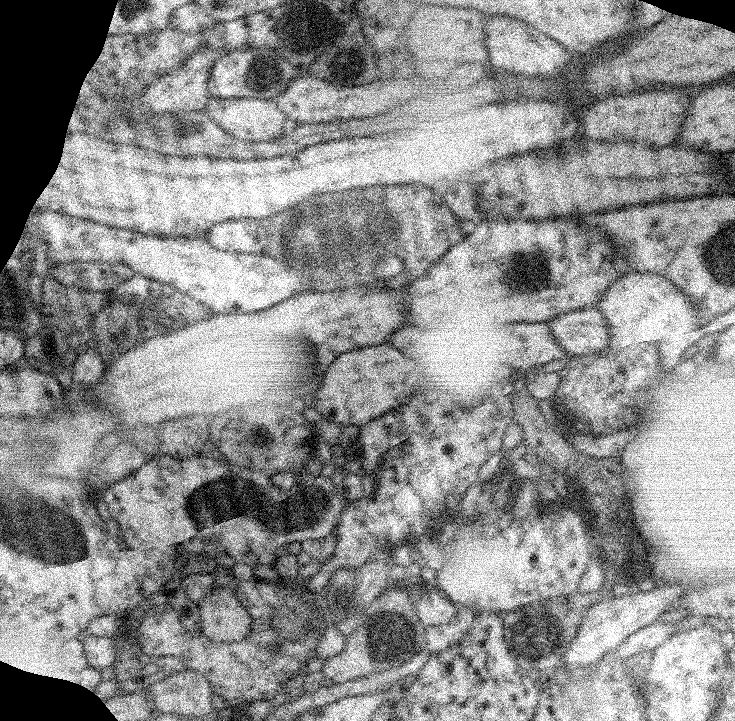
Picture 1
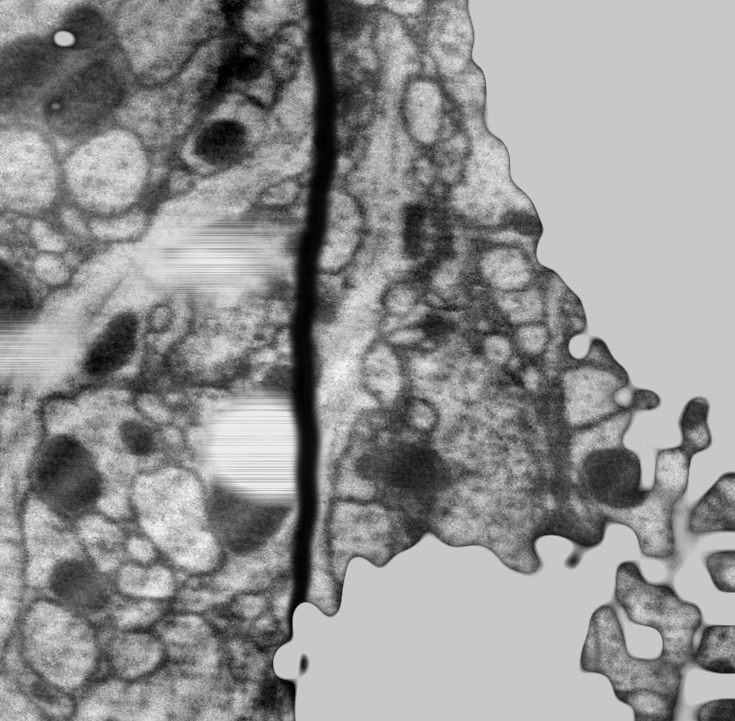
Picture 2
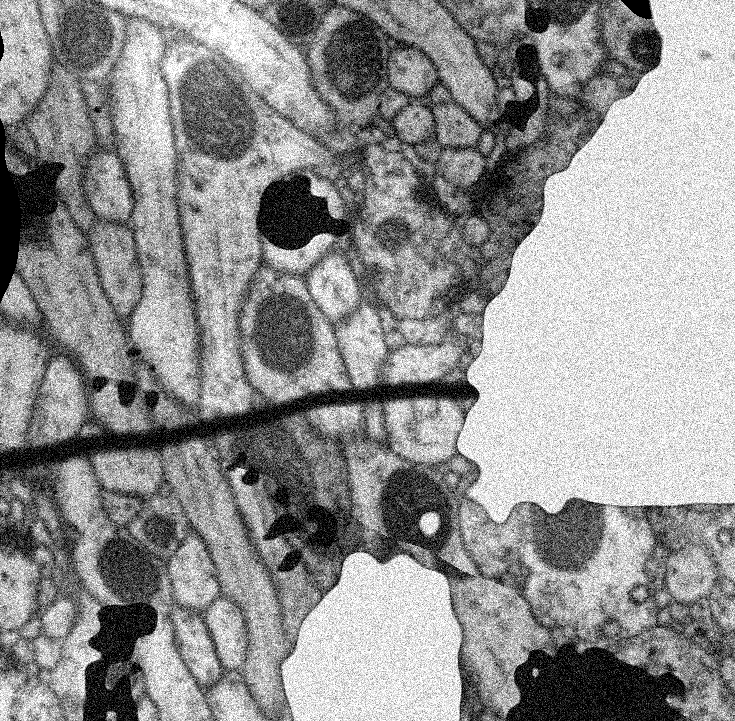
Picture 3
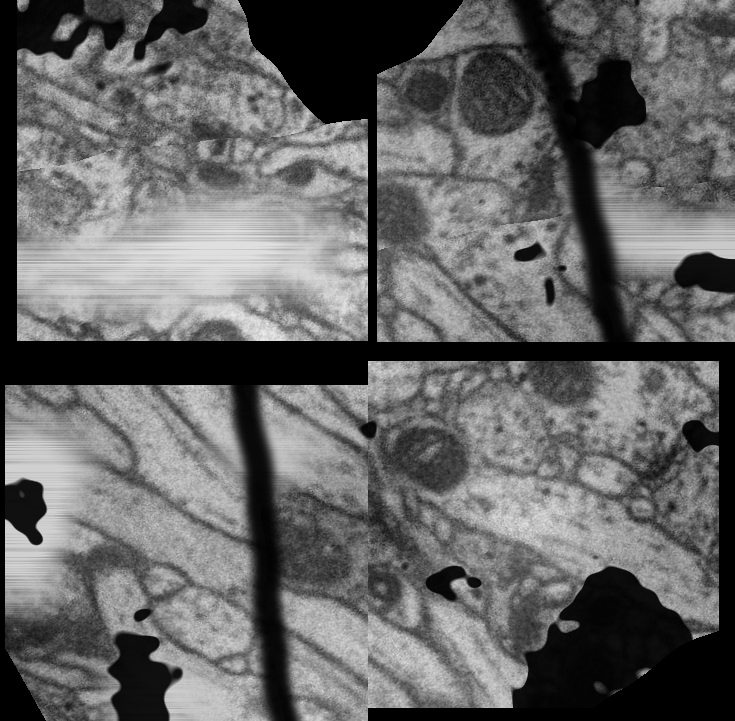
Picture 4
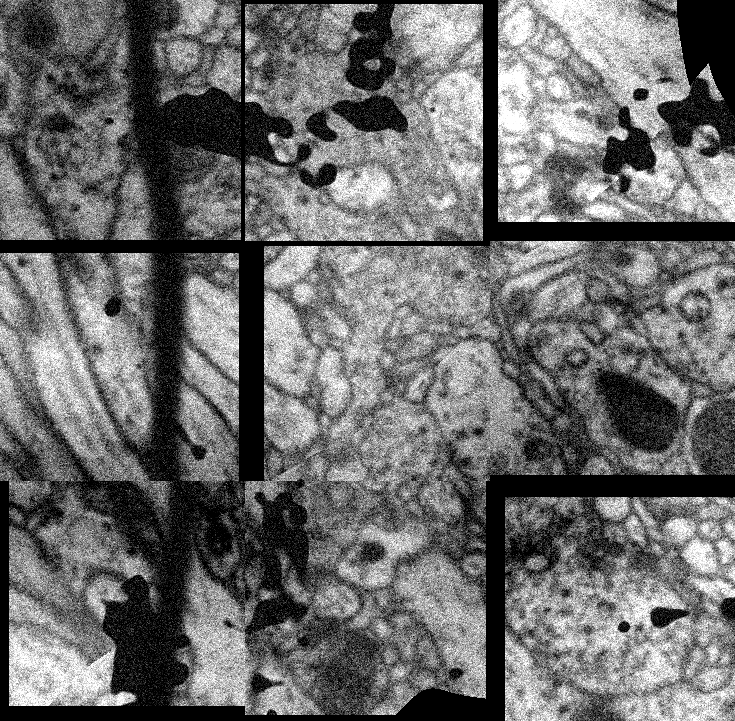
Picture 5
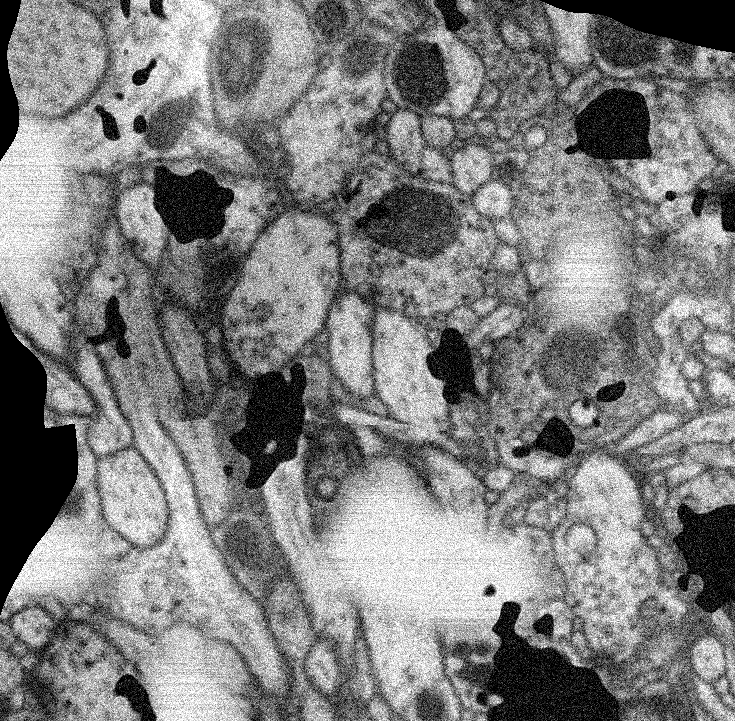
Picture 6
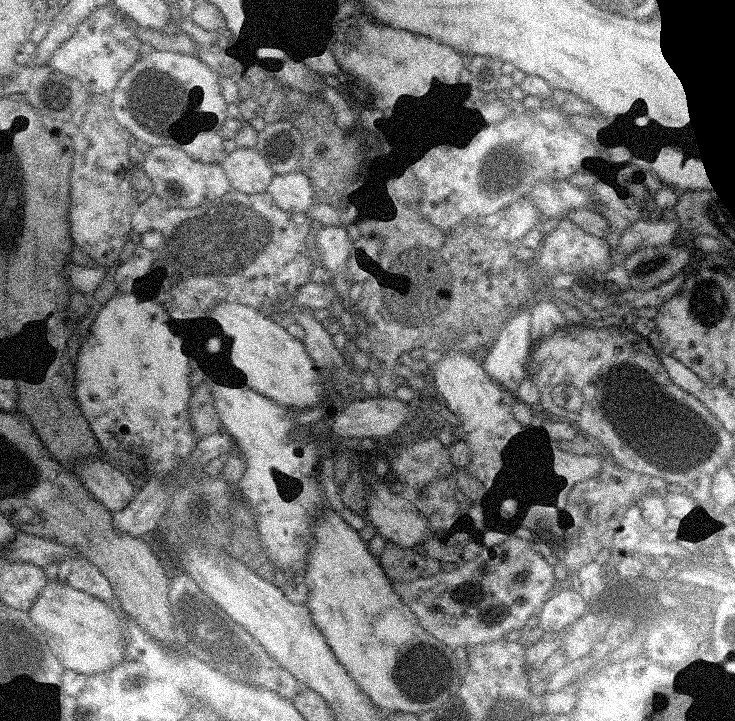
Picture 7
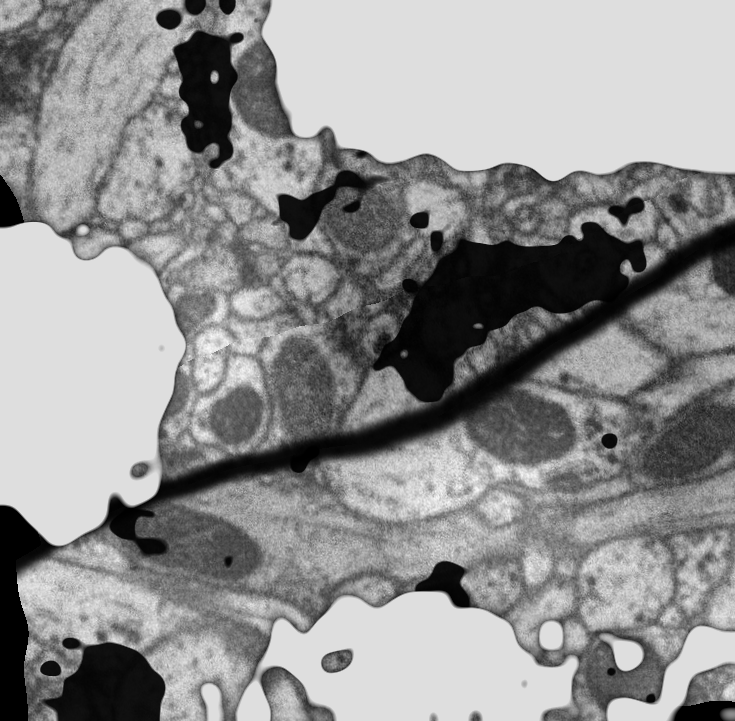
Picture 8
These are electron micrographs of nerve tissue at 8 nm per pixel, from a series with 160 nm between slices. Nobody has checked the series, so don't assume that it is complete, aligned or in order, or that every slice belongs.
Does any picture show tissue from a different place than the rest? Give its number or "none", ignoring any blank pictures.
2

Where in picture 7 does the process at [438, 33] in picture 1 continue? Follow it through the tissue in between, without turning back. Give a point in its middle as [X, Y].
[84, 634]

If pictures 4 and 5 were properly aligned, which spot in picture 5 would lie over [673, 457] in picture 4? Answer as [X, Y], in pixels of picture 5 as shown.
[541, 553]

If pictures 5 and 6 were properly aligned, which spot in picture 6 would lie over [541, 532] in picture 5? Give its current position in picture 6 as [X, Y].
[632, 670]

